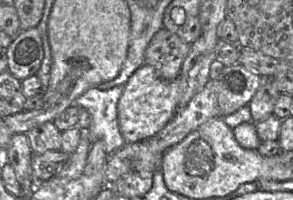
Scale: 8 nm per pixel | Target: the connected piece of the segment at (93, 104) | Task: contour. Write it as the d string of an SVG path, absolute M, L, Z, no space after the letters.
M124 85L107 90L90 88L77 97L72 105L86 109L91 115L91 124L83 136L87 136L91 144L97 140L105 143L108 156L122 148L126 142L120 132L117 103L124 90Z

